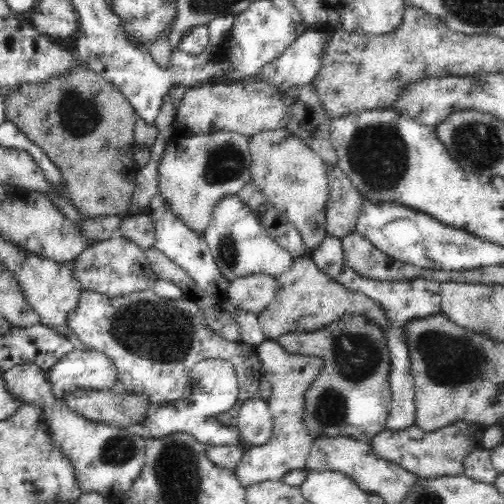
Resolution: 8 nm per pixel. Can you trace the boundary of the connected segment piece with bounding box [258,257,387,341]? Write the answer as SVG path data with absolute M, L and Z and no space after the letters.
M311 257L295 258L292 268L278 278L274 300L258 315L266 340L277 341L284 334L314 332L344 315L364 315L387 331L383 310L367 296L348 290L324 274Z

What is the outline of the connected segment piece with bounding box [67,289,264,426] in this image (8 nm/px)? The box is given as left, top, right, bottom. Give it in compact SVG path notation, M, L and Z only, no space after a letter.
M88 289L82 290L78 306L68 315L67 327L72 328L72 332L86 345L87 349L103 352L112 361L118 371L117 379L124 382L125 392L148 397L153 408L175 403L184 396L190 371L197 362L216 358L223 358L231 362L237 374L239 397L231 409L216 416L216 419L224 426L237 426L239 410L243 402L257 396L260 378L264 375L262 363L256 351L242 343L229 342L217 336L208 327L202 309L195 302L184 297L180 299L160 298L152 289L116 298Z

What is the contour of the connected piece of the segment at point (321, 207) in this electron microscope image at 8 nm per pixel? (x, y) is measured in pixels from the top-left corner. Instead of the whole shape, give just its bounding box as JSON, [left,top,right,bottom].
[250,128,329,253]

